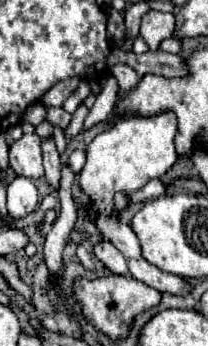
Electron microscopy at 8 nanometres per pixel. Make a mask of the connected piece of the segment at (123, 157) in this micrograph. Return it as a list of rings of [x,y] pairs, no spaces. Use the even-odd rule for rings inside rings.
[[[171,110],[159,112],[155,116],[121,118],[111,128],[97,134],[87,146],[87,162],[79,174],[81,188],[87,200],[93,204],[93,210],[121,214],[113,204],[115,192],[133,192],[145,182],[161,178],[177,162],[175,134],[177,116]]]

